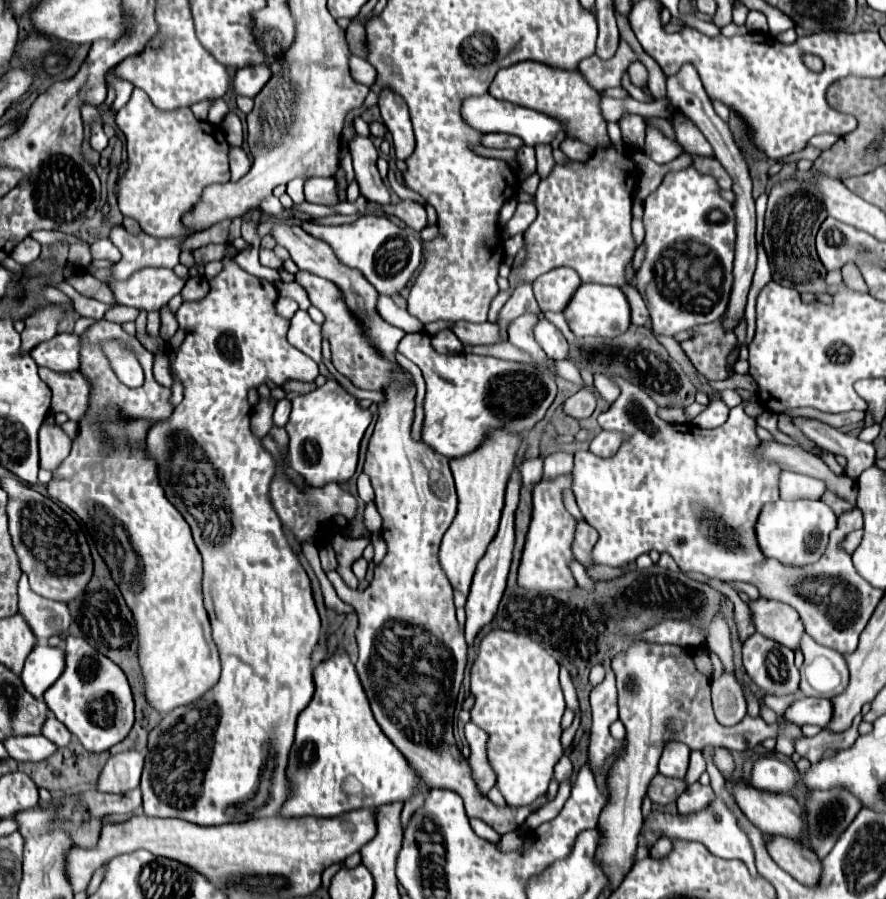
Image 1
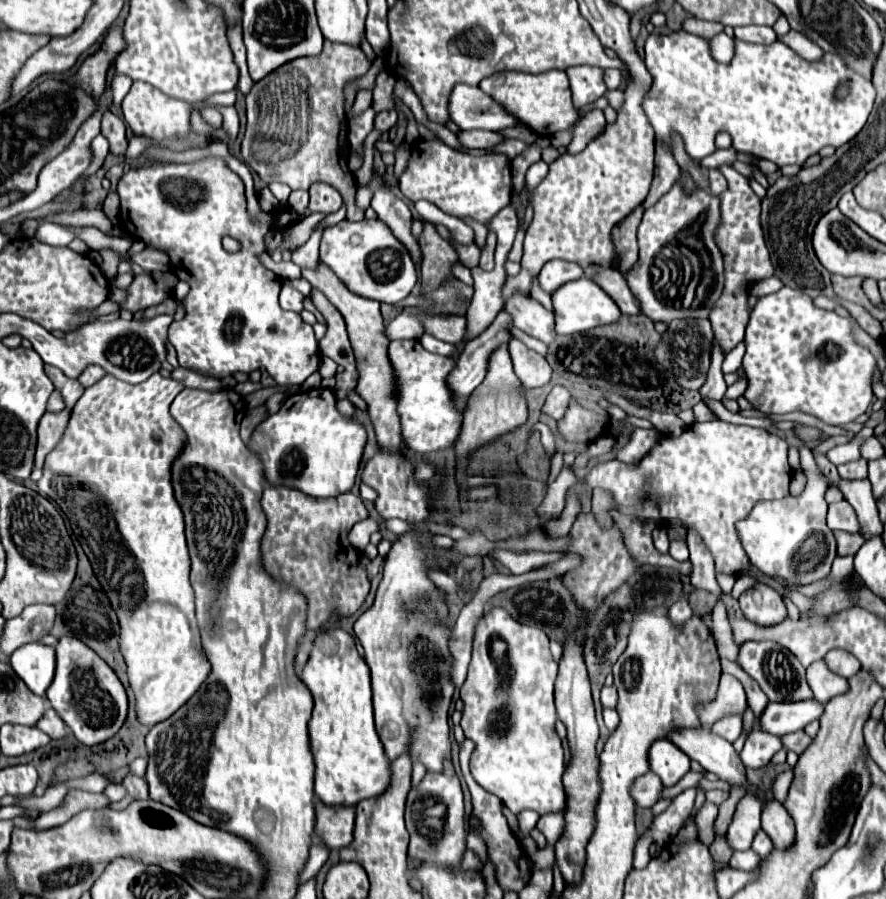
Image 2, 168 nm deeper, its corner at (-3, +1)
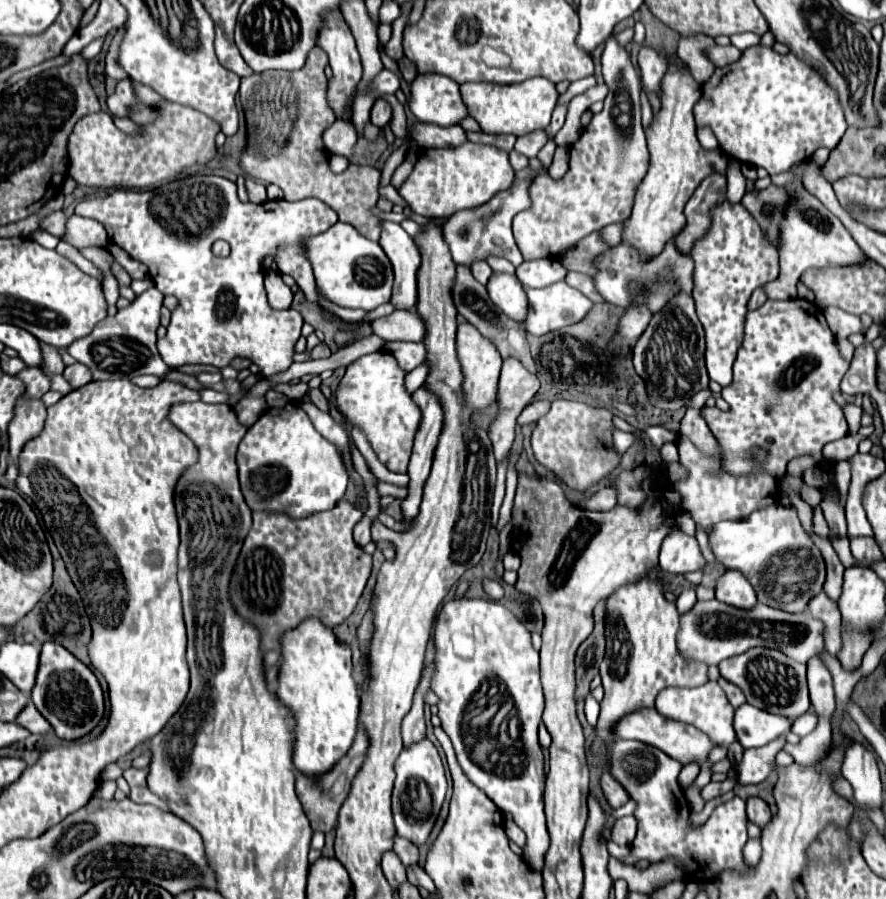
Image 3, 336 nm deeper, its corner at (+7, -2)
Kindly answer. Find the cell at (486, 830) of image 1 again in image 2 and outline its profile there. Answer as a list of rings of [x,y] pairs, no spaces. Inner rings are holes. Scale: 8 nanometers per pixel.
[[[469,831],[467,835],[467,849],[473,850],[476,855],[481,859],[483,865],[487,860],[486,844],[475,832]]]

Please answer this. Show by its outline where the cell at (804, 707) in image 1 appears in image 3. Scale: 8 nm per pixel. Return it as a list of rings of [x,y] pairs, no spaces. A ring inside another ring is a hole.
[[[743,703],[735,709],[733,715],[733,729],[737,733],[737,741],[743,749],[763,747],[769,741],[777,739],[781,733],[791,729],[791,719],[775,717],[767,711],[755,709],[753,705]]]

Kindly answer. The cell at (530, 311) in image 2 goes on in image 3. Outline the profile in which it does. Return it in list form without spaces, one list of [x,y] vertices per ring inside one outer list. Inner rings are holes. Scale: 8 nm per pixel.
[[[493,273],[487,283],[489,297],[499,309],[503,309],[509,317],[523,323],[523,317],[527,315],[527,297],[523,285],[519,285],[519,279],[509,273]]]

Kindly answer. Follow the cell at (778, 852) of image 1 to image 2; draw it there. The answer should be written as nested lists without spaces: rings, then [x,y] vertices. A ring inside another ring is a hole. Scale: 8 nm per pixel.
[[[773,800],[769,802],[769,806],[763,808],[761,828],[769,834],[777,850],[787,850],[793,846],[793,836],[795,836],[793,818],[789,816],[789,812],[783,808],[781,802]]]

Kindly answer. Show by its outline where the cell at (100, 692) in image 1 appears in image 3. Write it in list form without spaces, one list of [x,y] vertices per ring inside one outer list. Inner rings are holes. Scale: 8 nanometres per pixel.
[[[53,641],[43,643],[31,699],[39,713],[51,723],[57,737],[63,741],[73,741],[87,735],[103,719],[105,711],[103,691],[97,677],[63,645]]]

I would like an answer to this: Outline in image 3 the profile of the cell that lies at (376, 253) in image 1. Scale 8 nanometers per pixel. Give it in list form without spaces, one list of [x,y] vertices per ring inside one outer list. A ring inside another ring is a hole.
[[[337,221],[327,231],[307,237],[303,245],[305,257],[313,267],[317,287],[327,301],[339,307],[371,311],[391,299],[393,269],[385,251],[379,243],[363,237],[353,225]]]

